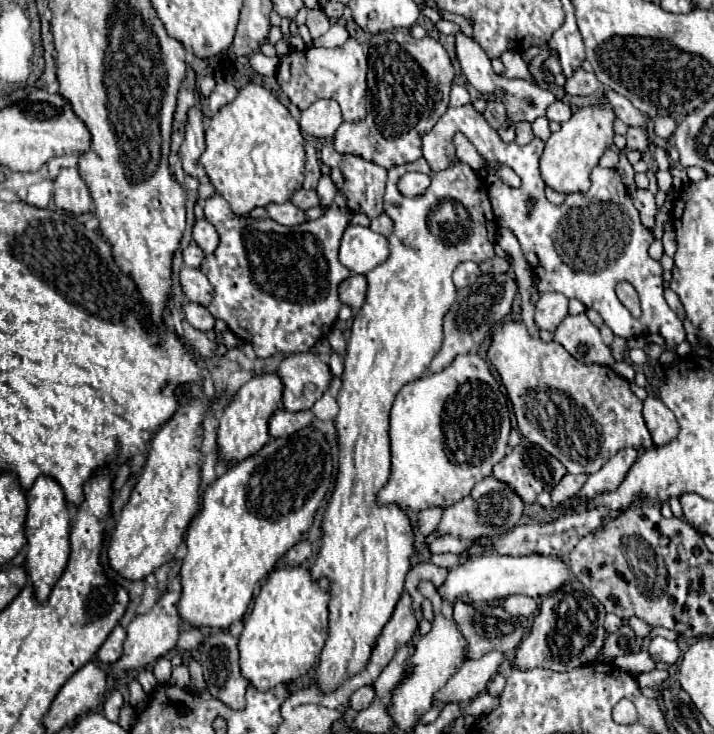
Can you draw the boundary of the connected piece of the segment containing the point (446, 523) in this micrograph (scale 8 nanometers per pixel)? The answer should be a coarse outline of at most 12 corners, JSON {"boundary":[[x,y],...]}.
{"boundary":[[488,476],[448,506],[438,536],[498,538],[524,510]]}

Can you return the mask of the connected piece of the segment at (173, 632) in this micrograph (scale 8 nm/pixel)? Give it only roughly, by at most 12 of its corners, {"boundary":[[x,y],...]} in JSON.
{"boundary":[[180,592],[126,628],[114,676],[166,656],[180,634]]}

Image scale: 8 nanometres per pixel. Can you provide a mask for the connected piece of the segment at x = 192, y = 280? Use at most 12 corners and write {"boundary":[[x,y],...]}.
{"boundary":[[182,268],[180,282],[190,302],[208,306],[214,288],[198,268]]}

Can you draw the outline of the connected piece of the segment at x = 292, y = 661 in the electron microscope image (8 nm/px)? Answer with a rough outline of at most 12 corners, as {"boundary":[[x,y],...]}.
{"boundary":[[268,574],[240,634],[266,692],[318,662],[330,580]]}

